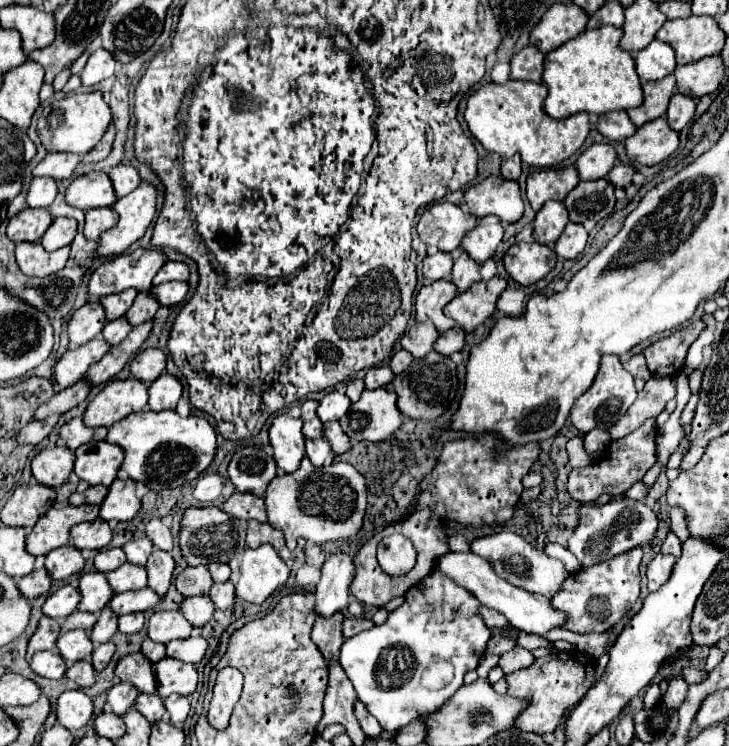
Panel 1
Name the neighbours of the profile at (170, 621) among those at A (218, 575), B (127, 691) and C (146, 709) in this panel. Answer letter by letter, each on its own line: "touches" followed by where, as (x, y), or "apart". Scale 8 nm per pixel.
A: apart
B: apart
C: apart

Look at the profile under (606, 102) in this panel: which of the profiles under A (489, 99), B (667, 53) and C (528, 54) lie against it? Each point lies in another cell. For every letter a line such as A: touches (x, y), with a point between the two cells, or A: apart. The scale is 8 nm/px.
A: touches (554, 117)
B: touches (636, 71)
C: touches (543, 68)

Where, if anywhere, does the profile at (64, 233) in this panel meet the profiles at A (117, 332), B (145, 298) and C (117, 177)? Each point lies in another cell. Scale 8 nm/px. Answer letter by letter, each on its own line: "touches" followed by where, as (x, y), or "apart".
A: apart
B: apart
C: apart

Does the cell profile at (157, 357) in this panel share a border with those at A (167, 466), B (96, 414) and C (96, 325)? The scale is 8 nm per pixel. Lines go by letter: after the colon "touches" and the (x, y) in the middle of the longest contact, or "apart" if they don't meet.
A: apart
B: touches (140, 379)
C: apart

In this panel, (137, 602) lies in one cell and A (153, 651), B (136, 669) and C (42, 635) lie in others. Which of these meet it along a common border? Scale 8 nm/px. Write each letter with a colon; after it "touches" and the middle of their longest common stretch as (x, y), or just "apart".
A: apart
B: apart
C: apart

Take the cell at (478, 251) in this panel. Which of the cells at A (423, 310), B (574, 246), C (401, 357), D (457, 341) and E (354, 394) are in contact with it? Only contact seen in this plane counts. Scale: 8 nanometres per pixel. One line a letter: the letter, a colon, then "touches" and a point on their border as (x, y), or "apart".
A: apart
B: apart
C: apart
D: apart
E: apart

